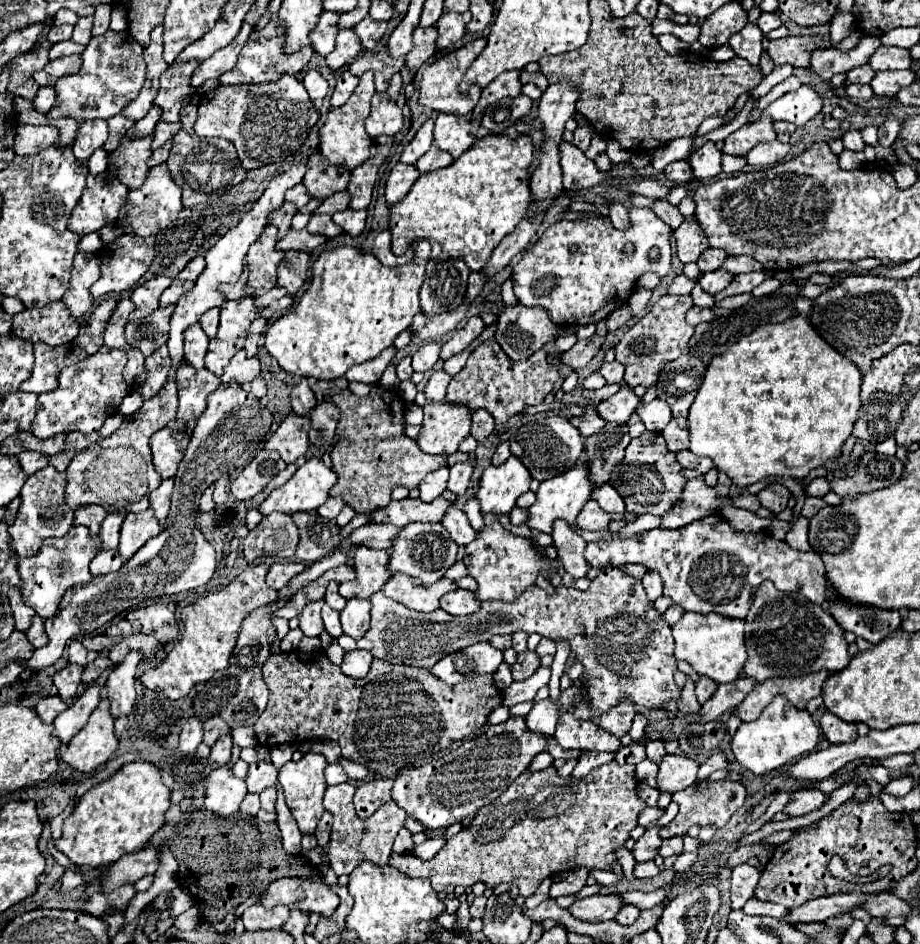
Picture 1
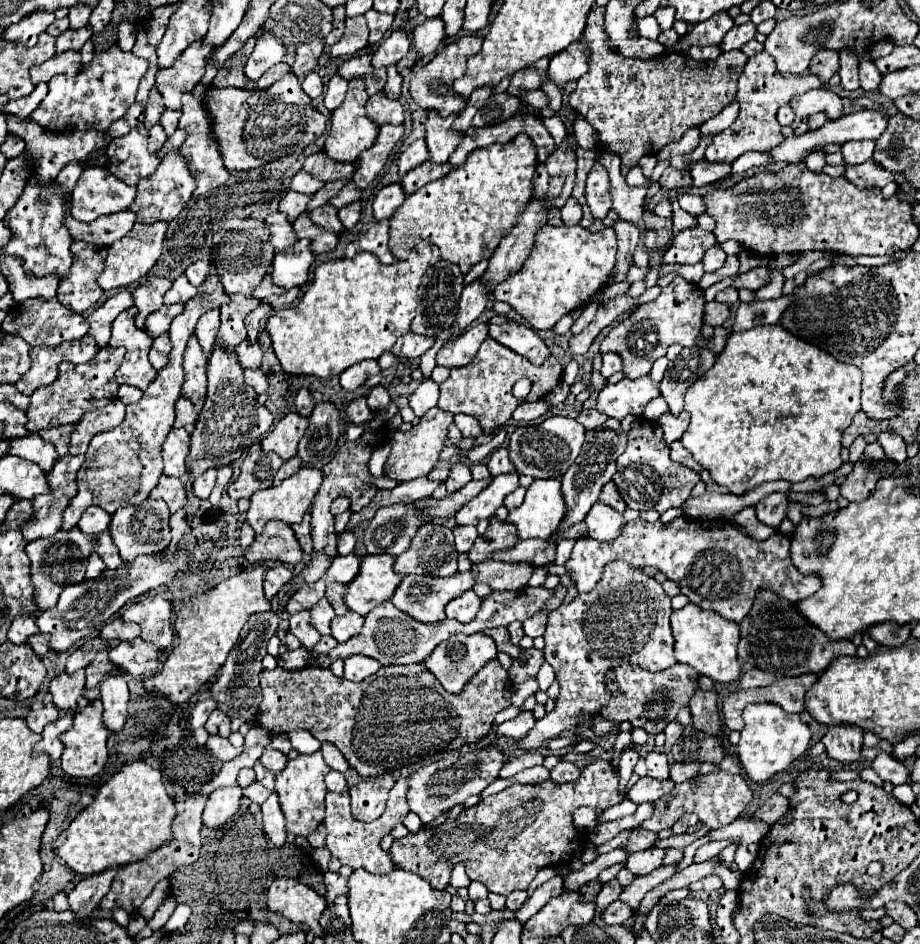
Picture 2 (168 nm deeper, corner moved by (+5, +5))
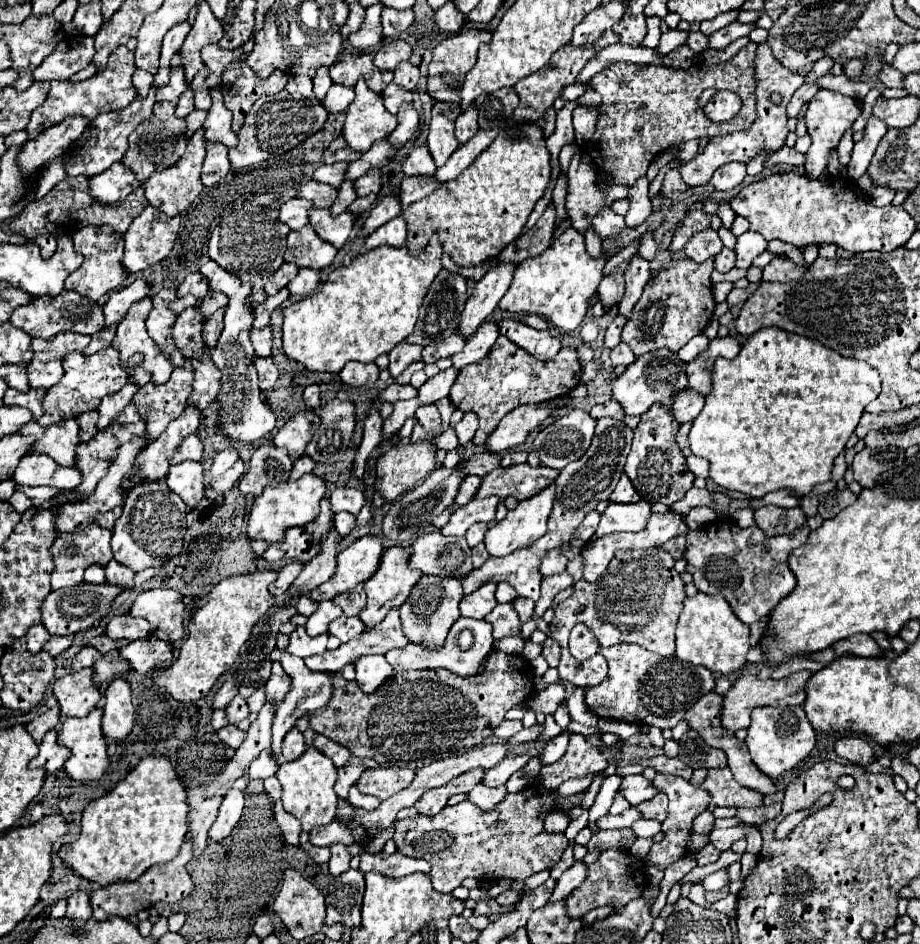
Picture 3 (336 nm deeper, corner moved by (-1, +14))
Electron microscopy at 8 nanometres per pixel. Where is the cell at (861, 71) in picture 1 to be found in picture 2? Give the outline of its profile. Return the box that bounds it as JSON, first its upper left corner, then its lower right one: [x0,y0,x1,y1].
[860,60,882,90]

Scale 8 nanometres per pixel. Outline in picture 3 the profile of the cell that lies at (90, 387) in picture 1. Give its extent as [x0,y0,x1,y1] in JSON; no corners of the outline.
[38,347,128,427]

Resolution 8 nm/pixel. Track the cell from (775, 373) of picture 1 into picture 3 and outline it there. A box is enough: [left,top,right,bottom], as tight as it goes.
[690,327,880,499]

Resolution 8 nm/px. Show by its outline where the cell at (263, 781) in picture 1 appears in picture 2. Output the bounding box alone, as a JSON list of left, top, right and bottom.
[260,748,286,772]

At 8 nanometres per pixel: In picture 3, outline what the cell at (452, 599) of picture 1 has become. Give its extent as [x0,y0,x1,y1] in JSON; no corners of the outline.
[460,583,496,619]

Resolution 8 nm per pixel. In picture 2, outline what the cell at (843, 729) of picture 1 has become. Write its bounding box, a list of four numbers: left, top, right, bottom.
[822,724,862,762]

